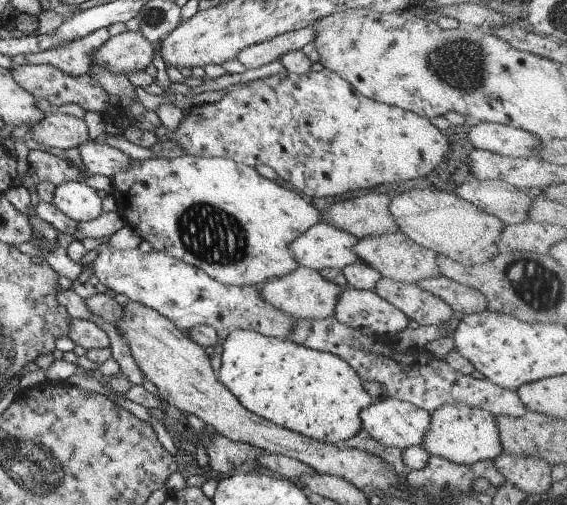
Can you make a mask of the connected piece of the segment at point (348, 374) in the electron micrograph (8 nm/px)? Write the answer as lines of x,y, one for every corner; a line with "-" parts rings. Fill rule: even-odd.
252,330
231,331
220,344
223,353
219,380
237,401
254,415
316,441
344,444
362,427
359,413
375,401
363,388
363,382
355,369
331,353
309,349
293,341
260,335

